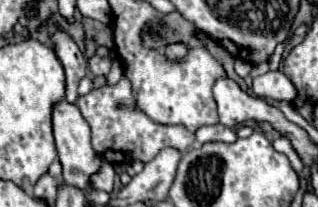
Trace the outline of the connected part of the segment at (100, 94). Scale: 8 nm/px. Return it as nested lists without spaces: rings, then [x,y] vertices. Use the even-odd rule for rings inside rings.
[[[120,78],[114,86],[100,86],[86,96],[78,98],[78,108],[84,120],[92,128],[92,148],[112,164],[126,164],[126,162],[150,162],[162,148],[176,148],[186,152],[194,146],[194,134],[184,126],[164,126],[152,122],[144,112],[134,106],[134,92],[130,88],[128,78]]]

